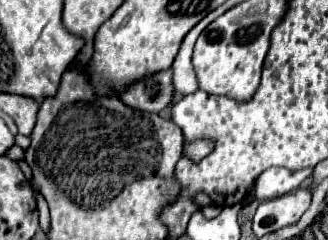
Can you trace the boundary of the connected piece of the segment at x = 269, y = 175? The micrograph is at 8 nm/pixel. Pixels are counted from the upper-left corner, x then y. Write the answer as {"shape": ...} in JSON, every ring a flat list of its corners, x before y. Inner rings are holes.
{"shape":[[268,168,256,180,256,198,268,200,268,198,288,194,288,192,296,190,310,176,312,176,312,168,304,168,304,170,296,170,296,172,284,170,284,168]]}

